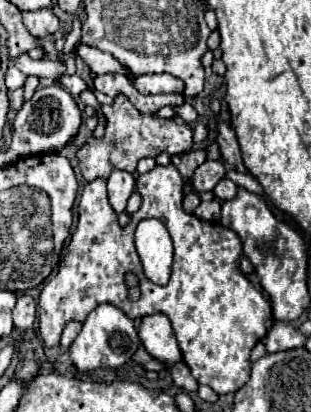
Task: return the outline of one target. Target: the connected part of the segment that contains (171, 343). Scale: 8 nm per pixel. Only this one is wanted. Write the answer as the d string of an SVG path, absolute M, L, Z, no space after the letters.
M164 313L146 315L142 319L138 335L140 335L142 345L154 359L164 361L168 365L182 361L182 353L180 353L176 337L174 337L172 323Z

